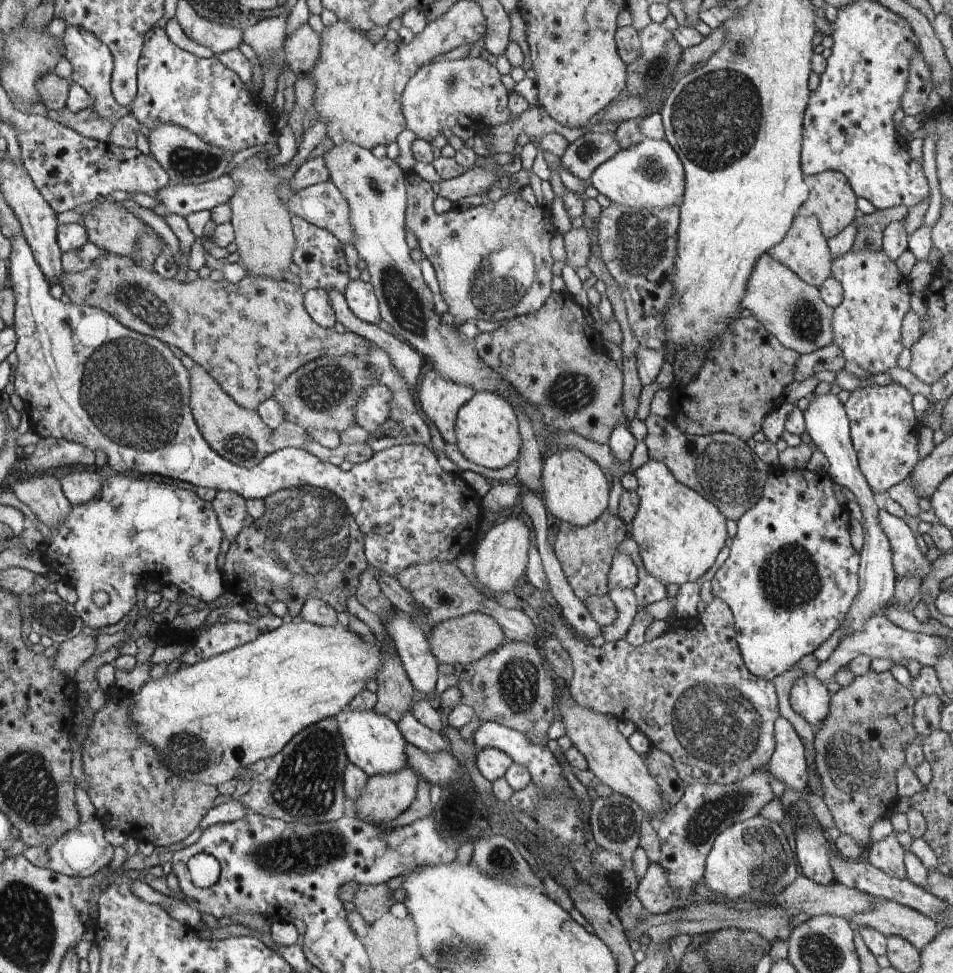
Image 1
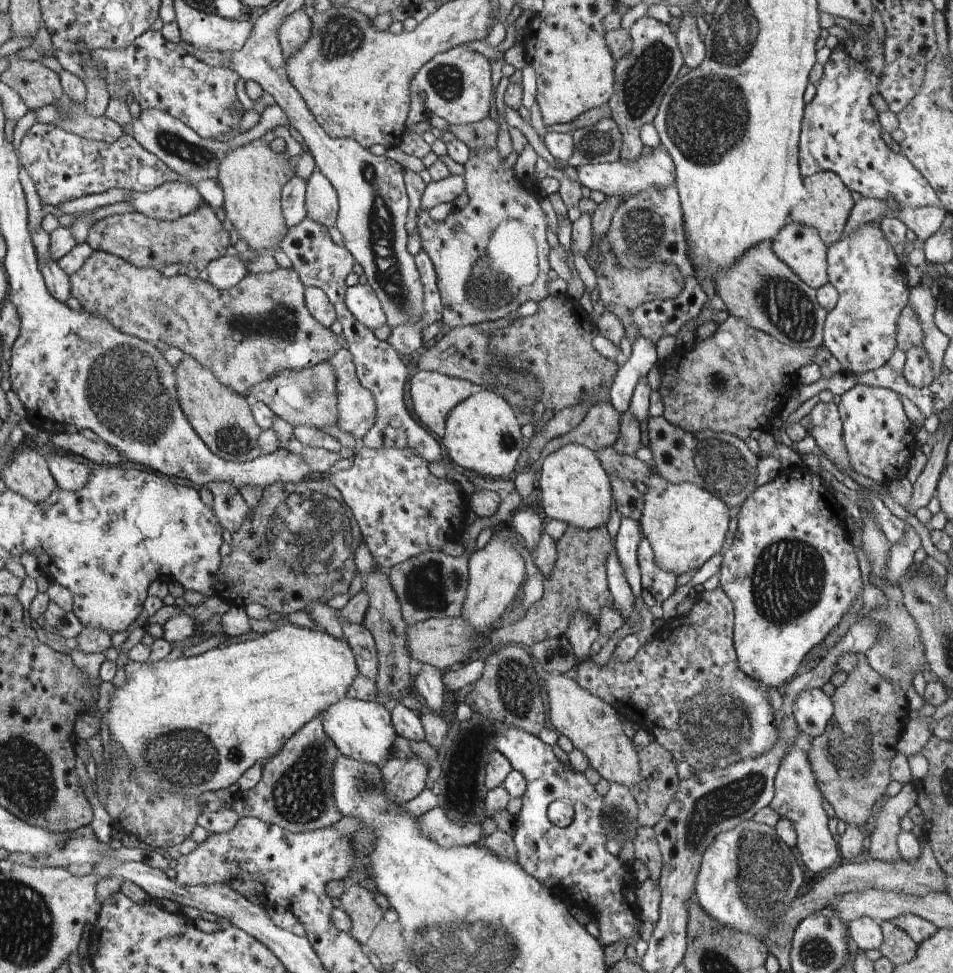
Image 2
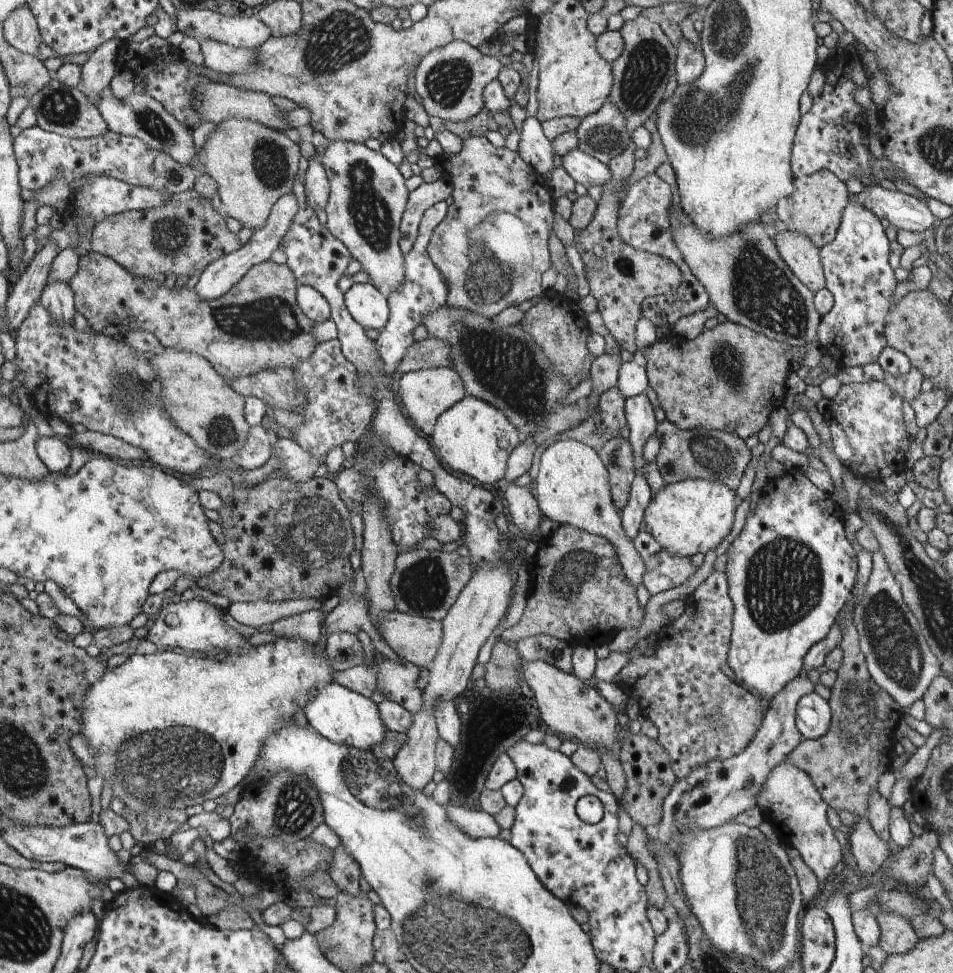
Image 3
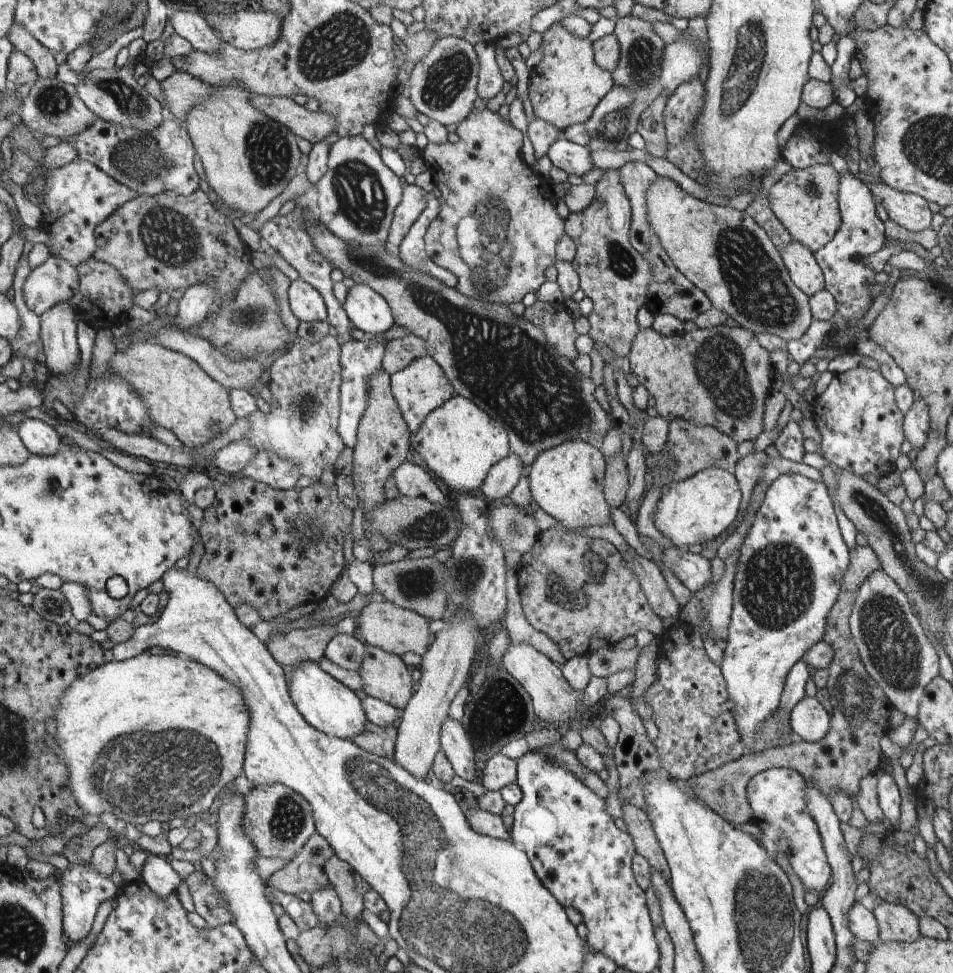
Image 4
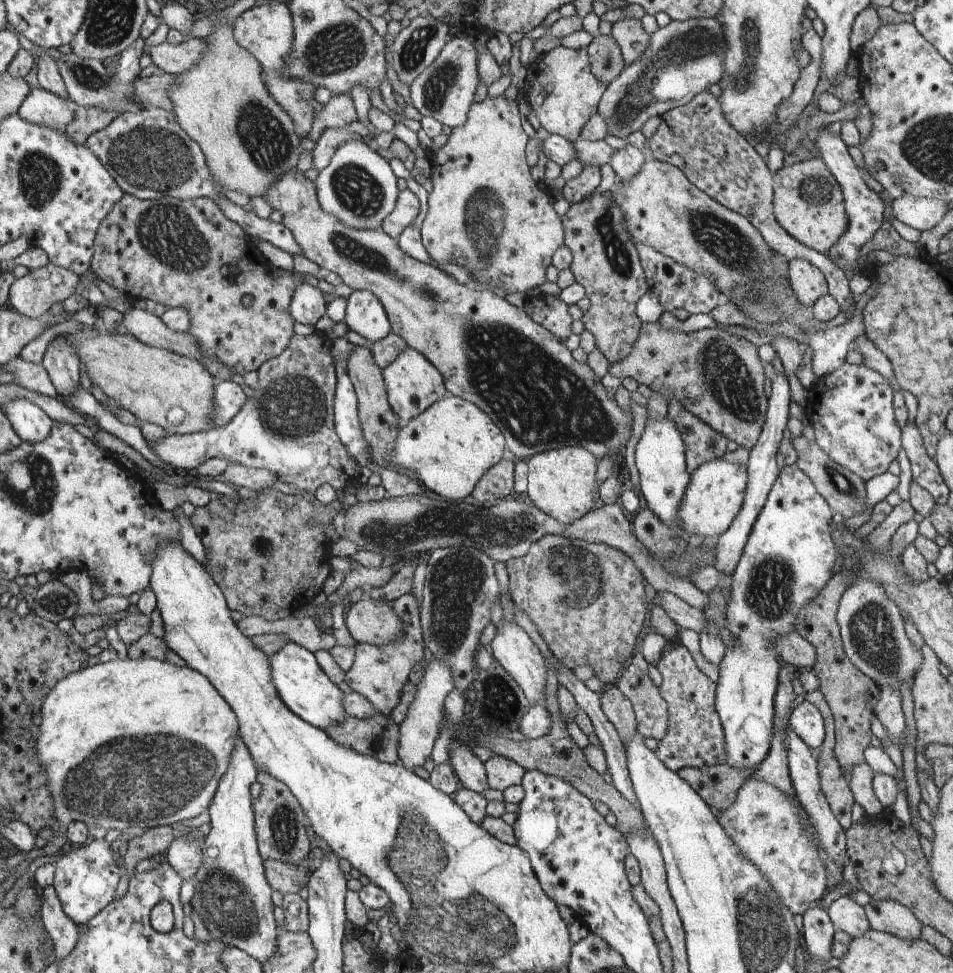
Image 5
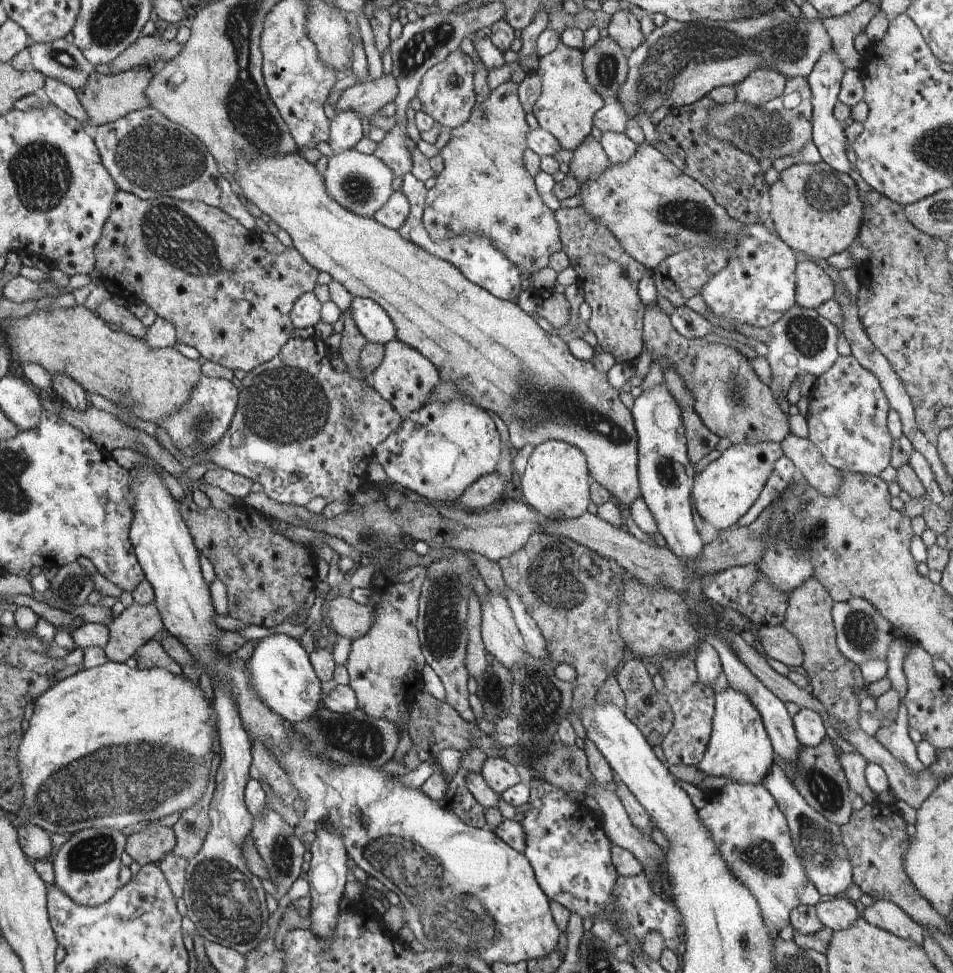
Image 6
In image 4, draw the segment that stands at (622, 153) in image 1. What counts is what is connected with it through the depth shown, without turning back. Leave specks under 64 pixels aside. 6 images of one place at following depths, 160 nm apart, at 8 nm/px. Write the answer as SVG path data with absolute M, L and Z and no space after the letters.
M560 137L550 146L547 155L553 166L560 167L567 174L582 177L595 167L591 151L590 146L582 146Z

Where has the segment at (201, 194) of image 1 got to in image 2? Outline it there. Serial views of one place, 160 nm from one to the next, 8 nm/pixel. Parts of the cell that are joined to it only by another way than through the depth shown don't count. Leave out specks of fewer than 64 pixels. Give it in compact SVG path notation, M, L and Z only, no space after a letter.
M170 181L147 193L132 191L128 202L151 220L175 221L190 215L205 202L197 185L186 181Z

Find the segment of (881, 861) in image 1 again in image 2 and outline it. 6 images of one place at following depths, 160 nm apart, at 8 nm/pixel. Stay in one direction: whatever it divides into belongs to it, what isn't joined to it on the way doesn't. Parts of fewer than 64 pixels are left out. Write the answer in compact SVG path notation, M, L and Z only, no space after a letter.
M913 782L902 786L894 797L886 797L875 811L876 825L871 829L870 856L877 861L895 863L901 859L897 838L901 819L916 805L917 793Z

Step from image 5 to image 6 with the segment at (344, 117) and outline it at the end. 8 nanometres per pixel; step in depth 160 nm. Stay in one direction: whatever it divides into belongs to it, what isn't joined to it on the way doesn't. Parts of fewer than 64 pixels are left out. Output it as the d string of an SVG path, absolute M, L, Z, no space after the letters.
M382 75L378 80L347 88L336 101L335 112L354 111L361 119L364 116L371 118L388 102L394 102L398 94L399 87L393 76Z

